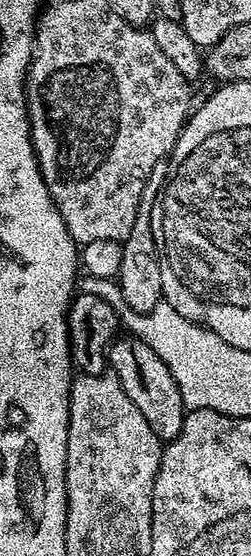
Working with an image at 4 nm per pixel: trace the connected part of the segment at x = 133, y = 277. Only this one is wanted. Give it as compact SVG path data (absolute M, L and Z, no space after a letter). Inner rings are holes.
M164 163L157 164L155 170L151 170L151 178L148 179L147 186L143 190L143 198L140 199L135 226L132 227L131 234L122 243L123 261L117 281L120 286L122 303L126 309L129 307L133 314L150 312L157 303L160 303L162 297L160 249L157 243L155 220L154 217L152 220L151 214L156 213L161 187L165 185L166 171Z

